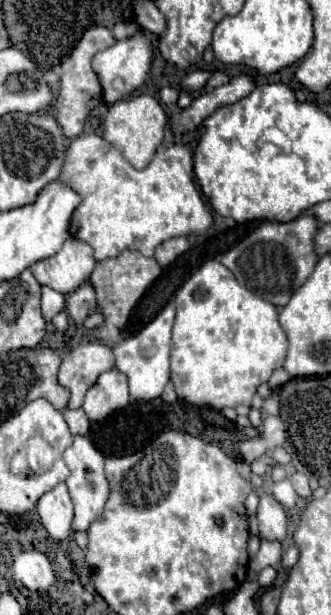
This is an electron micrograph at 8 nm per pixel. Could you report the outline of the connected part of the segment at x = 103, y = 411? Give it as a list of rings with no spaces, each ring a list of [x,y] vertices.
[[[112,368],[98,376],[96,384],[86,392],[82,408],[88,414],[90,422],[100,422],[124,406],[128,406],[126,376]]]

